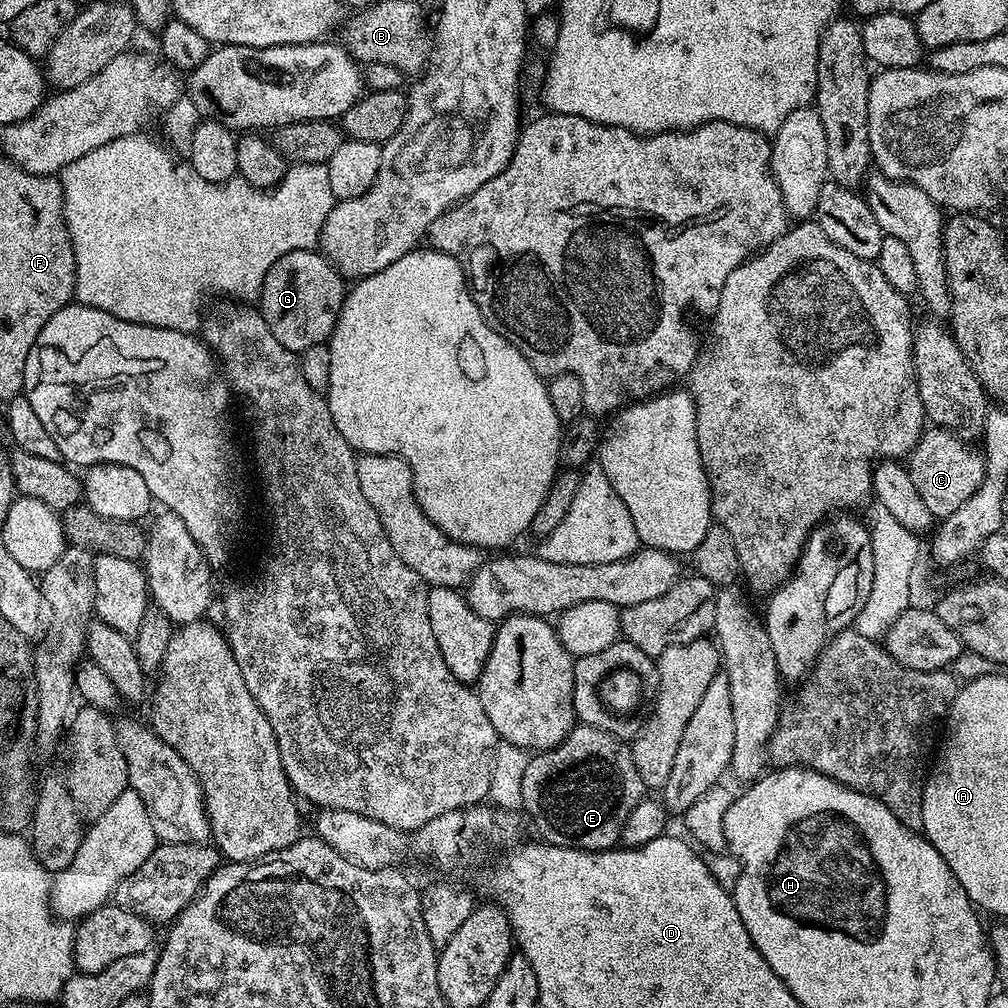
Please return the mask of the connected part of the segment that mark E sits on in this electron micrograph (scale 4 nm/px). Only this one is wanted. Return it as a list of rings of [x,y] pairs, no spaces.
[[[577,723],[557,748],[535,753],[529,759],[526,774],[522,774],[522,812],[528,820],[532,819],[540,835],[537,837],[543,843],[587,852],[606,852],[620,844],[620,835],[626,818],[630,818],[630,810],[634,810],[634,806],[638,806],[638,802],[646,796],[638,766],[634,766],[631,747],[620,739],[619,735],[601,728]]]

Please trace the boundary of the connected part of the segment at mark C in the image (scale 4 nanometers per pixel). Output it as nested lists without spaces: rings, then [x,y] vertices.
[[[935,426],[925,427],[920,441],[912,447],[906,467],[919,497],[933,518],[954,514],[984,483],[984,458],[979,447],[957,436],[955,432]]]

